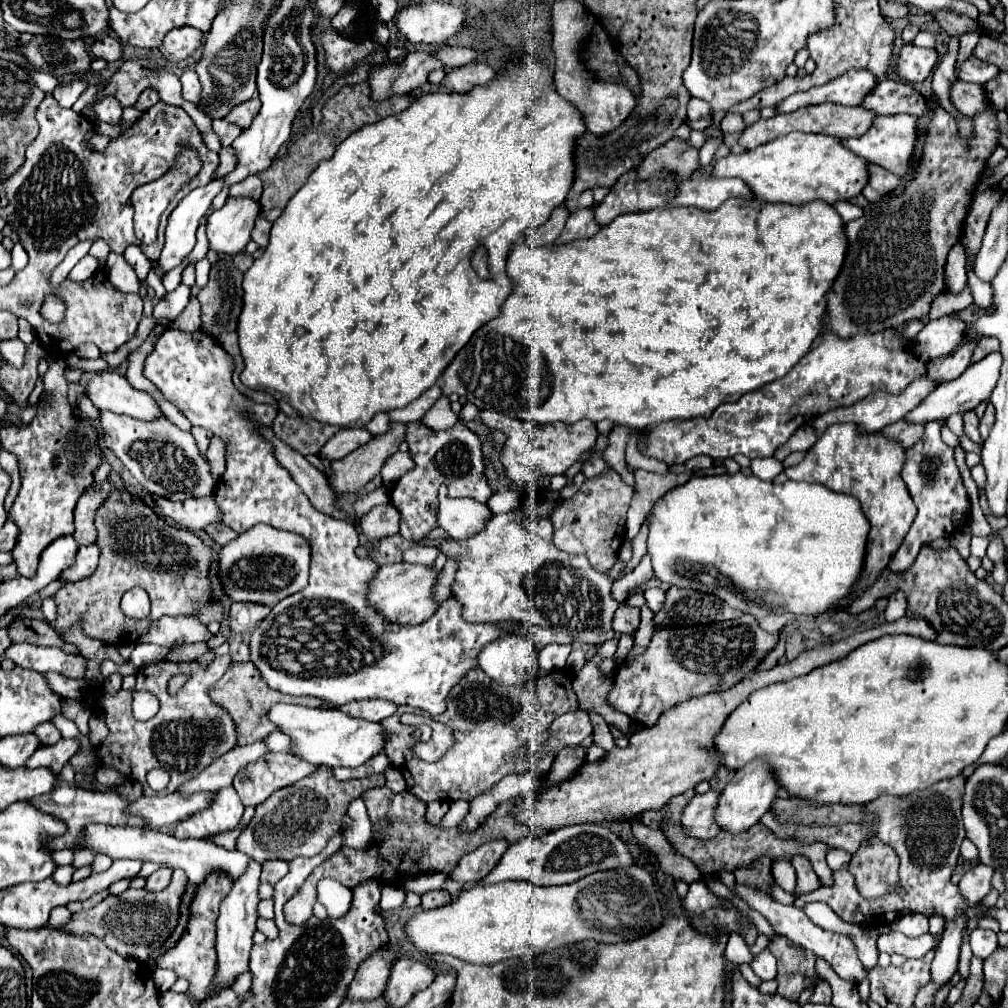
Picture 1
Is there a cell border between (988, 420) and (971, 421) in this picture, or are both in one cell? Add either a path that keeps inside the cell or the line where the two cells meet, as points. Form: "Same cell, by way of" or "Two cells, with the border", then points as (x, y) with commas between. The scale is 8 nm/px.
Two cells, with the border (980, 419), (978, 429), (981, 438), (984, 441)

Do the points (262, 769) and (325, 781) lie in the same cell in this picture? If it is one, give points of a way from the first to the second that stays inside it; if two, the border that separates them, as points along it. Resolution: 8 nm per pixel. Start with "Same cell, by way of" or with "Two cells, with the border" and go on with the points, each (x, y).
Two cells, with the border (267, 798), (273, 792), (285, 788), (285, 786), (290, 786), (307, 776), (312, 776), (312, 773), (318, 772), (318, 767)

